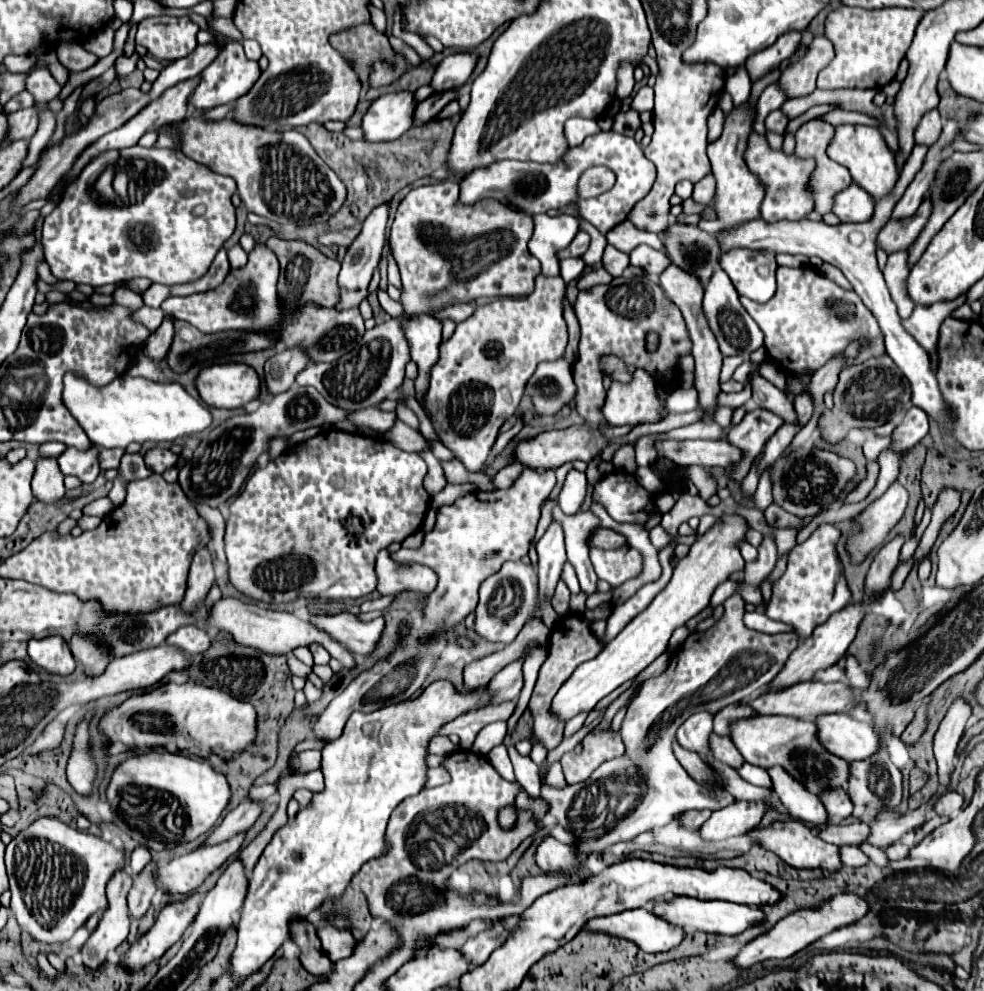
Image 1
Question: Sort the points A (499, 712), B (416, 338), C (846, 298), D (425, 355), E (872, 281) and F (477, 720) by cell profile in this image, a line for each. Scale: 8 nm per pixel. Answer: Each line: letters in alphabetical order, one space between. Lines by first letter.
A F
B D
C
E

